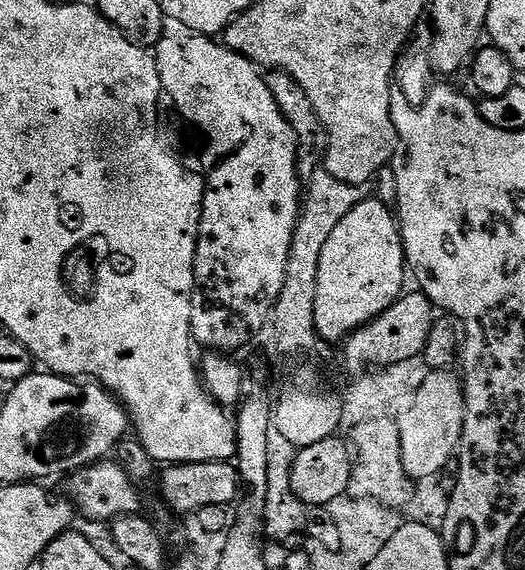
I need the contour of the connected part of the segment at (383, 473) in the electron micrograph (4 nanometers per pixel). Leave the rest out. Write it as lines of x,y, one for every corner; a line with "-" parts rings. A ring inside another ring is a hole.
368,418
361,425
354,427
351,434
353,434
351,444
355,451
353,469
349,478
349,492
354,497
378,500
391,509
400,509
400,504
408,505
415,495
415,484
410,480
403,466
397,420

